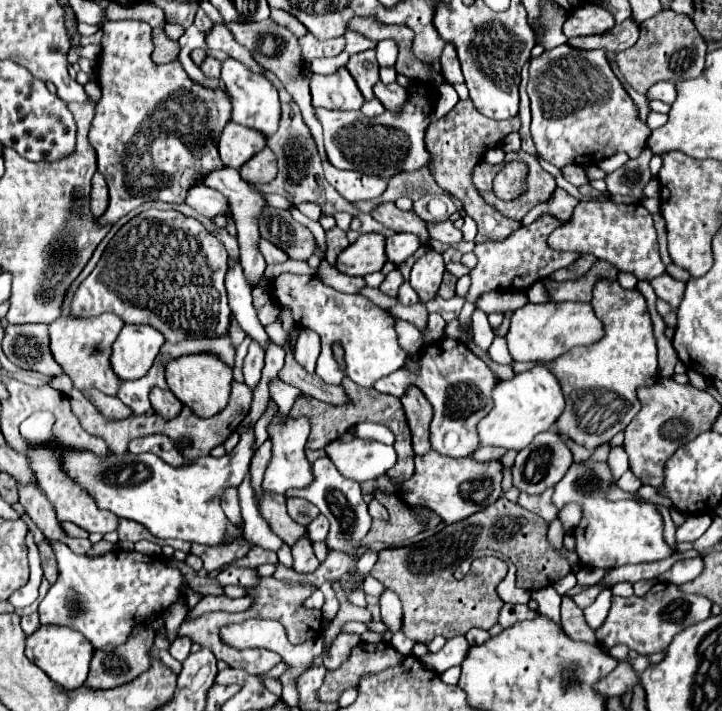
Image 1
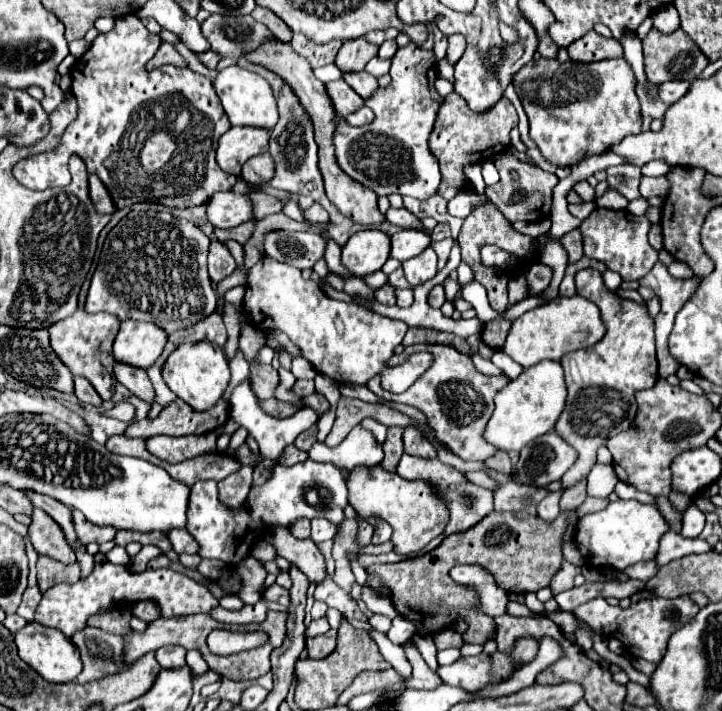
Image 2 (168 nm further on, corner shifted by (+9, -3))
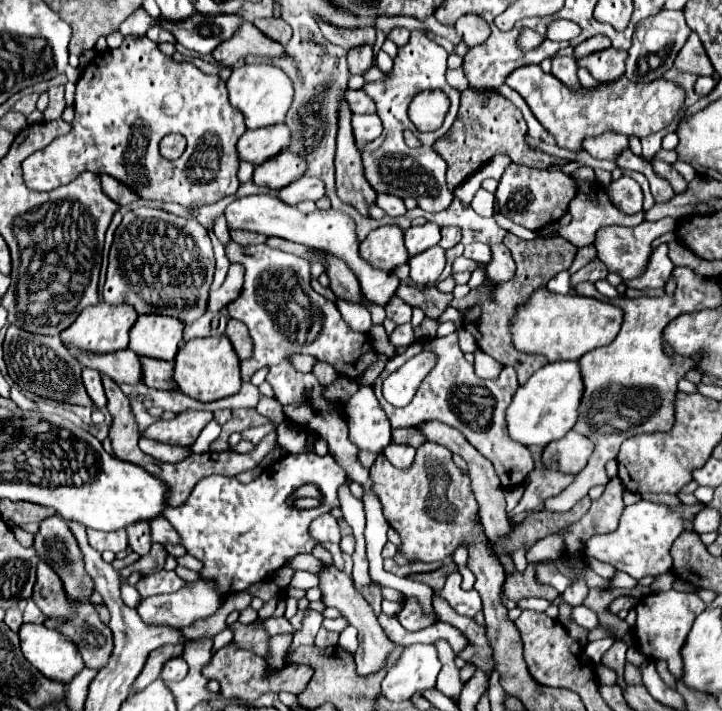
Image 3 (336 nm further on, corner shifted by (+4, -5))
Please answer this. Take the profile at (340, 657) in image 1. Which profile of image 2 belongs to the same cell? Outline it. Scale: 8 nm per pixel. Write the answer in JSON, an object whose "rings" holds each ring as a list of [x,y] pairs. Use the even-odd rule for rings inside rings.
{"rings":[[[330,629],[324,635],[306,639],[306,649],[308,649],[310,659],[322,659],[322,657],[330,655],[334,651],[334,647],[336,647],[336,631],[334,629]]]}

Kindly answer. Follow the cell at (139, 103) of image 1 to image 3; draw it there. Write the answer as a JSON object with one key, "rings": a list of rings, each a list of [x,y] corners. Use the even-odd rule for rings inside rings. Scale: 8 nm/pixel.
{"rings":[[[127,35],[121,47],[97,53],[93,61],[81,69],[71,131],[65,137],[55,139],[49,147],[29,155],[21,163],[23,179],[33,191],[51,191],[71,183],[81,171],[99,171],[115,177],[141,199],[169,201],[193,209],[217,203],[219,199],[237,191],[239,159],[235,143],[245,129],[243,115],[229,105],[227,87],[219,75],[205,75],[191,63],[173,61],[171,57],[163,55],[157,49],[157,43],[149,37]],[[167,133],[181,133],[187,139],[185,153],[175,161],[167,161],[159,153],[159,141]]]}

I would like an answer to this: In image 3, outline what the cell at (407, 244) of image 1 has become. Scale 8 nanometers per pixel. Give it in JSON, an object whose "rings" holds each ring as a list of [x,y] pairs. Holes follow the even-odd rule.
{"rings":[[[425,223],[421,227],[409,227],[405,231],[405,247],[411,257],[437,245],[439,239],[441,239],[441,235],[439,235],[439,227],[435,223]]]}

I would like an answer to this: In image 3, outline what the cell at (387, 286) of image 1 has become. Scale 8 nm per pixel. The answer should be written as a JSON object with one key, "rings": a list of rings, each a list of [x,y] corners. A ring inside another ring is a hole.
{"rings":[[[393,297],[393,299],[385,305],[385,311],[387,311],[387,317],[393,319],[397,325],[411,321],[411,305],[407,305],[407,303],[405,303],[403,299],[399,299],[399,297]]]}

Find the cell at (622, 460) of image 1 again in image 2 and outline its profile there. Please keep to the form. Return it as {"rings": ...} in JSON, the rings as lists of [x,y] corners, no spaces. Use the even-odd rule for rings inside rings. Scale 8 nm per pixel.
{"rings":[[[598,463],[590,471],[590,475],[586,477],[586,489],[588,489],[590,497],[606,499],[614,491],[616,483],[618,483],[618,477],[616,477],[612,465],[600,465]]]}

